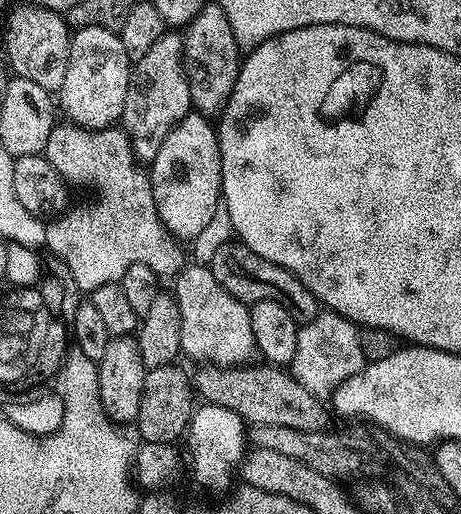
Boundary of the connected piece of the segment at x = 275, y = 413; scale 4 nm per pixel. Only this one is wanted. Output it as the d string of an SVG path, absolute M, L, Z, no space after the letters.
M266 362L255 363L200 363L196 367L199 369L193 372L193 387L198 399L213 406L225 406L225 410L233 410L251 426L289 426L302 432L322 432L328 427L328 409L320 397L309 394L309 390L305 390L305 386L301 386L290 371Z

